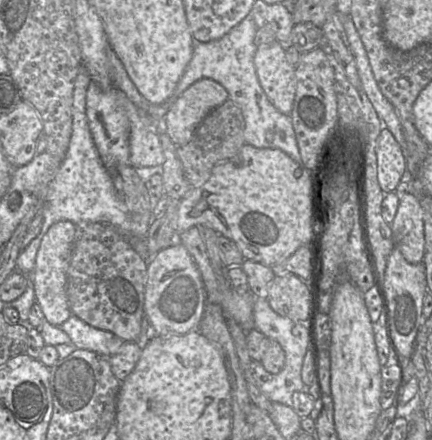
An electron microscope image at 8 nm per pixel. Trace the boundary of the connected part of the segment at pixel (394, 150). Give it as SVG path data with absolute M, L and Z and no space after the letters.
M382 128L376 141L377 178L381 189L395 192L402 179L409 179L407 161L393 134Z

